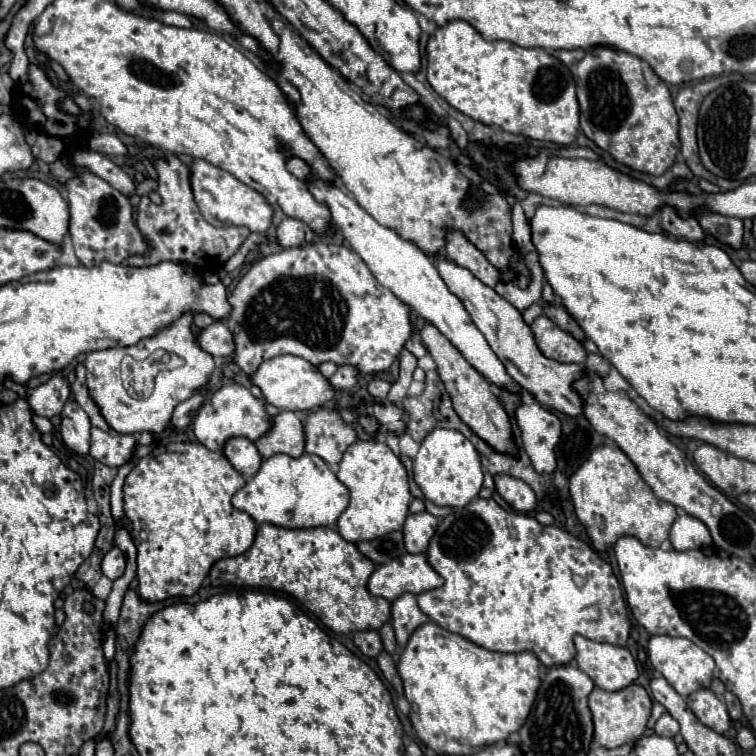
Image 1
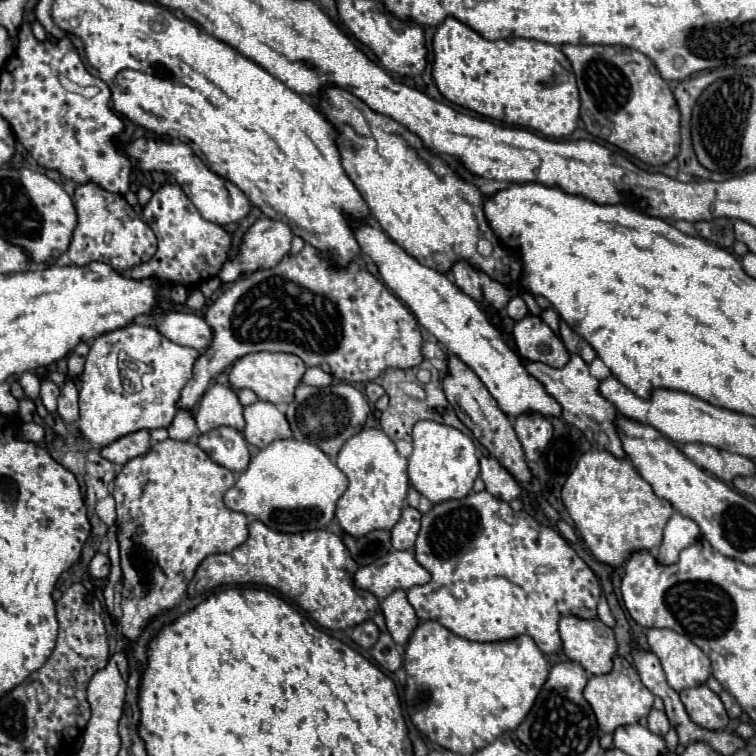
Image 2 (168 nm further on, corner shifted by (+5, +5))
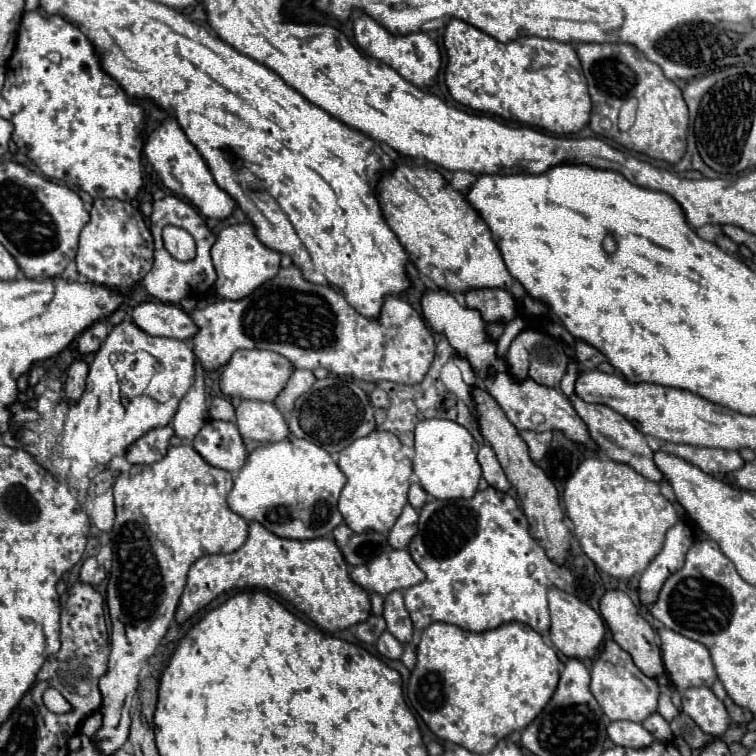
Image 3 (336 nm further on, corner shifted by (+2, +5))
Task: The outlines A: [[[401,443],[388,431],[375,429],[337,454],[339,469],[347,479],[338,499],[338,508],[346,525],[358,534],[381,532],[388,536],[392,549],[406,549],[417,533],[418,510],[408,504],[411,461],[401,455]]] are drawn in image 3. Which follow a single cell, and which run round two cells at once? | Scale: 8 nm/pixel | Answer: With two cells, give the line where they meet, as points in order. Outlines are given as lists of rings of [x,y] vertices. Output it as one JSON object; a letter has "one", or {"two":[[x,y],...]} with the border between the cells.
{"A":{"two":[[408,504],[401,510],[387,534]]}}

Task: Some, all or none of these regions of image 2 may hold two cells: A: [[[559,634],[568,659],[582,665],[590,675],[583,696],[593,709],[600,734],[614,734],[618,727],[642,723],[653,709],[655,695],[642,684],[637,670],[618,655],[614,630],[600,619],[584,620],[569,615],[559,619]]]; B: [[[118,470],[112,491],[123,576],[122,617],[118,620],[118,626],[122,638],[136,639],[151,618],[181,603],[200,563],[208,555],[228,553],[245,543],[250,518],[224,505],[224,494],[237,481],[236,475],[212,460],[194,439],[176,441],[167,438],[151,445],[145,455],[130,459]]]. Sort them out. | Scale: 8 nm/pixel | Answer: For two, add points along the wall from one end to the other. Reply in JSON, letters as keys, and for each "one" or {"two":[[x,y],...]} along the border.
{"A":{"two":[[617,654],[608,672],[590,675]]},"B":"one"}

